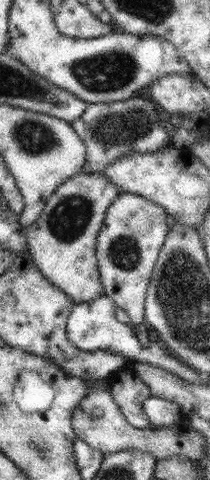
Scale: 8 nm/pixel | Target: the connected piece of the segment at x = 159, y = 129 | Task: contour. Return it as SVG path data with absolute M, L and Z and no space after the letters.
M131 97L117 102L88 103L84 113L71 122L87 151L86 172L99 173L116 158L128 153L152 153L173 150L173 140L164 111L155 101Z

